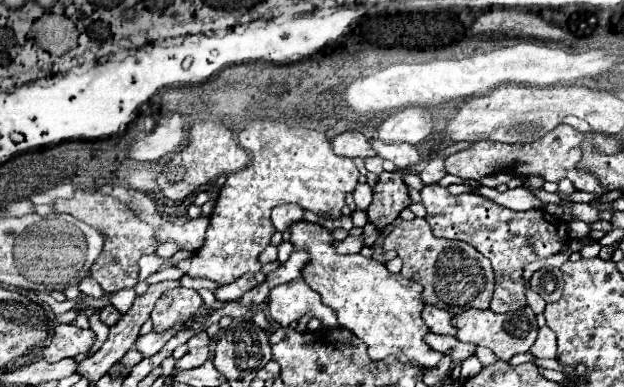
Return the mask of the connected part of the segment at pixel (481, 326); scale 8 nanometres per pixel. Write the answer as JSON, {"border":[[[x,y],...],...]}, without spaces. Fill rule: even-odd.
{"border":[[[529,306],[521,308],[517,314],[495,314],[491,310],[477,310],[477,308],[469,308],[463,314],[453,316],[453,326],[457,328],[457,338],[461,342],[471,342],[475,346],[485,346],[489,348],[499,360],[511,360],[515,354],[521,352],[529,352],[529,348],[533,346],[535,338],[537,338],[537,322],[535,322],[535,314]]]}

